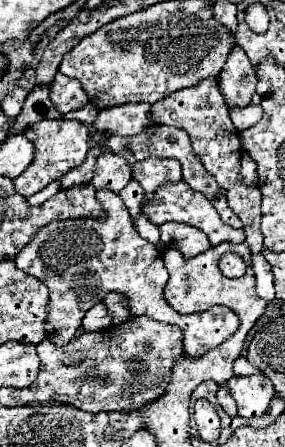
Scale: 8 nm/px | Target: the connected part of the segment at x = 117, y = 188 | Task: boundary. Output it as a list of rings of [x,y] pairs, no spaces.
[[[107,152],[97,158],[97,168],[91,184],[95,188],[107,188],[113,192],[121,192],[127,182],[131,180],[131,168],[125,164],[123,158]]]

